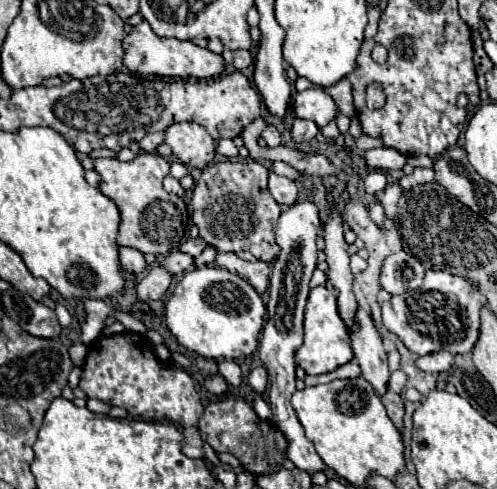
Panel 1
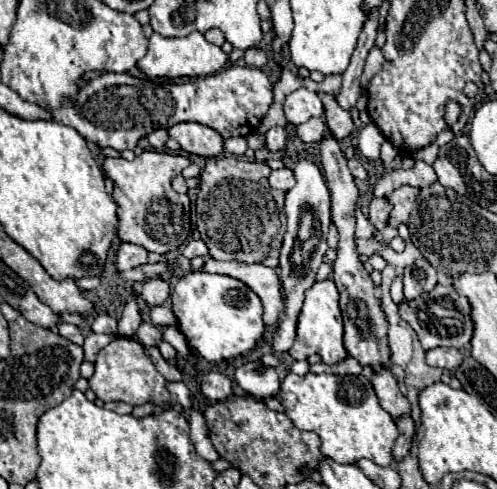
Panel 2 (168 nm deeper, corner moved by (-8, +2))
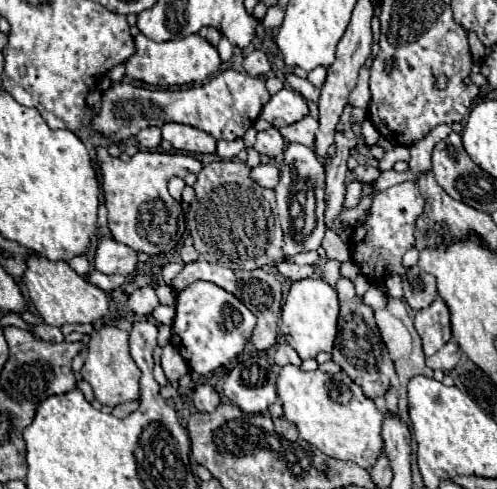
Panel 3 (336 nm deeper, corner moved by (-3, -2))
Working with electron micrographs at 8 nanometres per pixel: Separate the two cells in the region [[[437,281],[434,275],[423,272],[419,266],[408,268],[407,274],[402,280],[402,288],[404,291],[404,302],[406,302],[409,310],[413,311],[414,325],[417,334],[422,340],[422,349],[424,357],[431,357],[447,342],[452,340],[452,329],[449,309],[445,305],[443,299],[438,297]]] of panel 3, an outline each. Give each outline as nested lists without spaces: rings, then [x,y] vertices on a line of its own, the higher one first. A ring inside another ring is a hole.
[[[419,266],[408,268],[402,280],[404,302],[409,310],[417,312],[429,307],[438,297],[437,281],[434,275],[423,272]]]
[[[441,297],[417,312],[412,313],[417,334],[422,340],[424,357],[431,357],[452,340],[449,309]]]

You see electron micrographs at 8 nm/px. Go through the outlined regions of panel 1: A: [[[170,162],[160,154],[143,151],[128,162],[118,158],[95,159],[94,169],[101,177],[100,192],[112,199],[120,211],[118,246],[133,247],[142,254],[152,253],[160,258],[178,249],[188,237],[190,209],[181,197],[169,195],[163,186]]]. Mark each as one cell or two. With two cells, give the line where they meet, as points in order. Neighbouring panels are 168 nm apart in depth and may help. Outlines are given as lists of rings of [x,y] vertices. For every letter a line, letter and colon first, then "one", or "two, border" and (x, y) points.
A: one

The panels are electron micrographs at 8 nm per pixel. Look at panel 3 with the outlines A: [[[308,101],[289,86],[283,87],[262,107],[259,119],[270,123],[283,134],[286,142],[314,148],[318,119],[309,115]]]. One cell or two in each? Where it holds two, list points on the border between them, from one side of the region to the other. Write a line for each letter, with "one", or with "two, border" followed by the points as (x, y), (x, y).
A: two, border (308, 114), (291, 124), (282, 126), (278, 130)

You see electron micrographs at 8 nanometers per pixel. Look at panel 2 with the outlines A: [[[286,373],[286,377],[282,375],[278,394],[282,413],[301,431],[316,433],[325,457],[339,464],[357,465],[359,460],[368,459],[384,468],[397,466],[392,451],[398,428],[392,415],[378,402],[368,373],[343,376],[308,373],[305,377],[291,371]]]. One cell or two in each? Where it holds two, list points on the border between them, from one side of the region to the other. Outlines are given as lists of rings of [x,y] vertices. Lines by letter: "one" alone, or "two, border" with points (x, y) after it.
A: one

